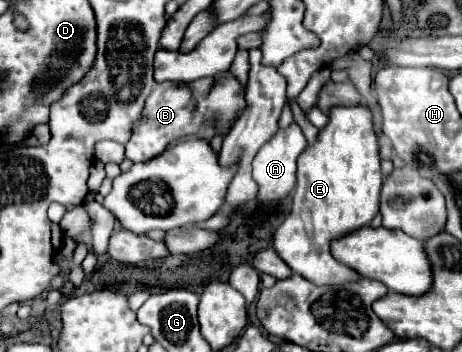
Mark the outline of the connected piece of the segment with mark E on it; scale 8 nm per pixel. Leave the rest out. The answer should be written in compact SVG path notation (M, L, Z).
M363 103L333 107L329 123L319 129L317 141L307 145L297 161L293 207L273 235L277 255L293 273L299 273L315 285L341 285L341 281L355 281L359 275L333 259L329 243L345 233L369 225L379 211L381 185L379 137L373 129L371 109Z

